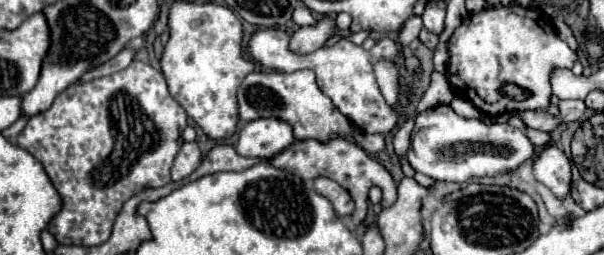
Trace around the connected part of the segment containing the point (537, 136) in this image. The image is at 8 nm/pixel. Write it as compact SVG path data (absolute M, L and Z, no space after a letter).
M526 126L525 132L530 141L536 143L538 147L546 147L550 143L550 133L548 132L535 130L528 126Z

